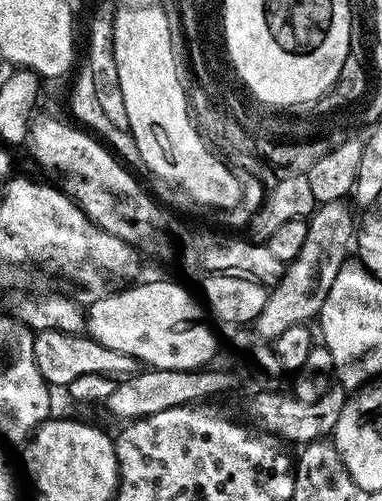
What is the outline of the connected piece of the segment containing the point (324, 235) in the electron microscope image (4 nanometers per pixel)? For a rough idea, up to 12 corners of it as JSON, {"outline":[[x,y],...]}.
{"outline":[[342,200],[307,220],[253,321],[260,341],[314,321],[348,263],[357,216]]}

